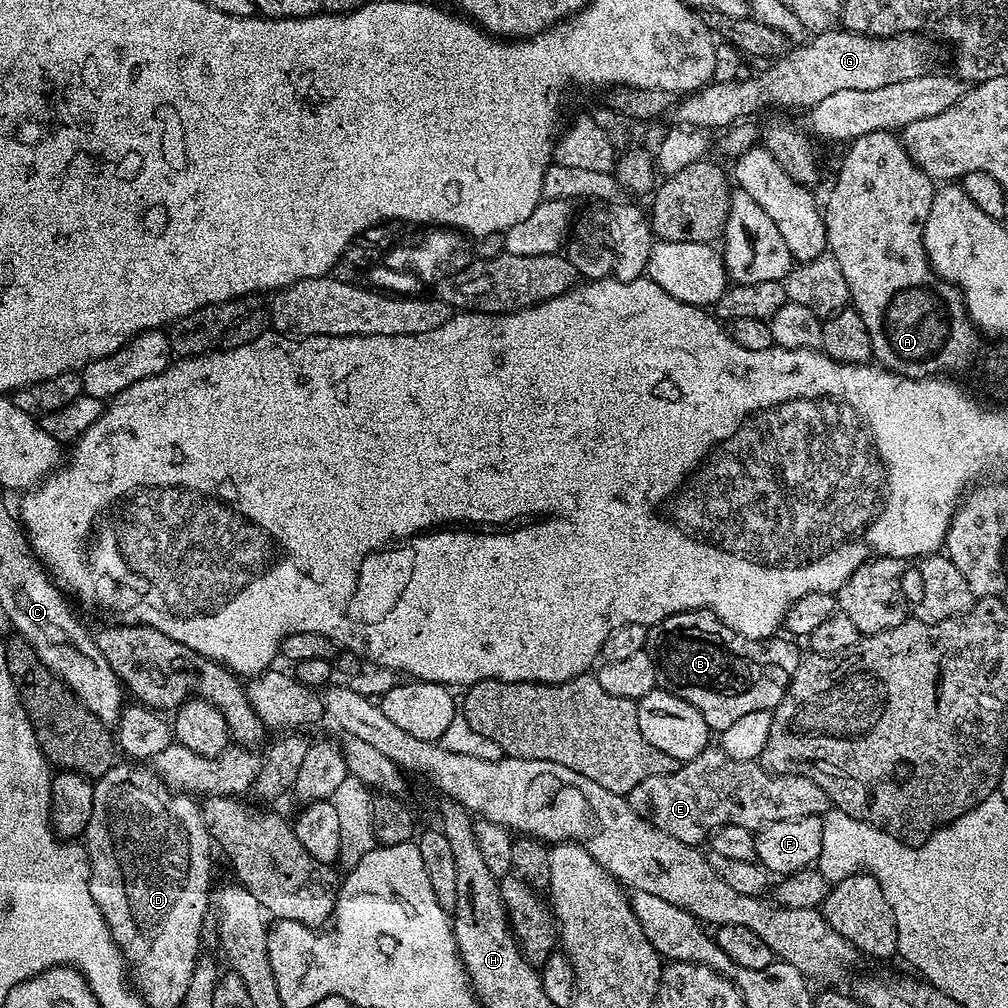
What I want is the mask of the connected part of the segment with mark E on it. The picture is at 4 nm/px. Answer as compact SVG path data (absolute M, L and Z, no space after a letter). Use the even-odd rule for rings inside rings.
M709 746L700 756L683 761L676 767L674 774L662 774L658 778L646 778L646 782L638 782L638 786L634 786L634 790L626 794L626 799L628 805L642 819L649 820L658 830L670 834L670 838L678 838L678 842L693 846L703 845L703 840L705 843L722 826L742 826L759 830L774 822L786 822L807 816L823 817L830 808L830 793L825 785L805 776L773 776L759 762L735 760L727 756L719 746Z

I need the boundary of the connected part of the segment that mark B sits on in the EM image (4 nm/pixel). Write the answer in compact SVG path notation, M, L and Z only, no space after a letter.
M694 608L686 612L676 612L659 624L651 625L646 651L656 661L656 688L672 692L678 698L690 702L690 706L694 706L694 710L698 710L698 714L706 718L708 729L719 734L734 726L738 718L755 712L772 712L782 702L794 670L798 670L802 652L792 645L795 643L791 639L780 639L751 640L726 626L708 609Z

